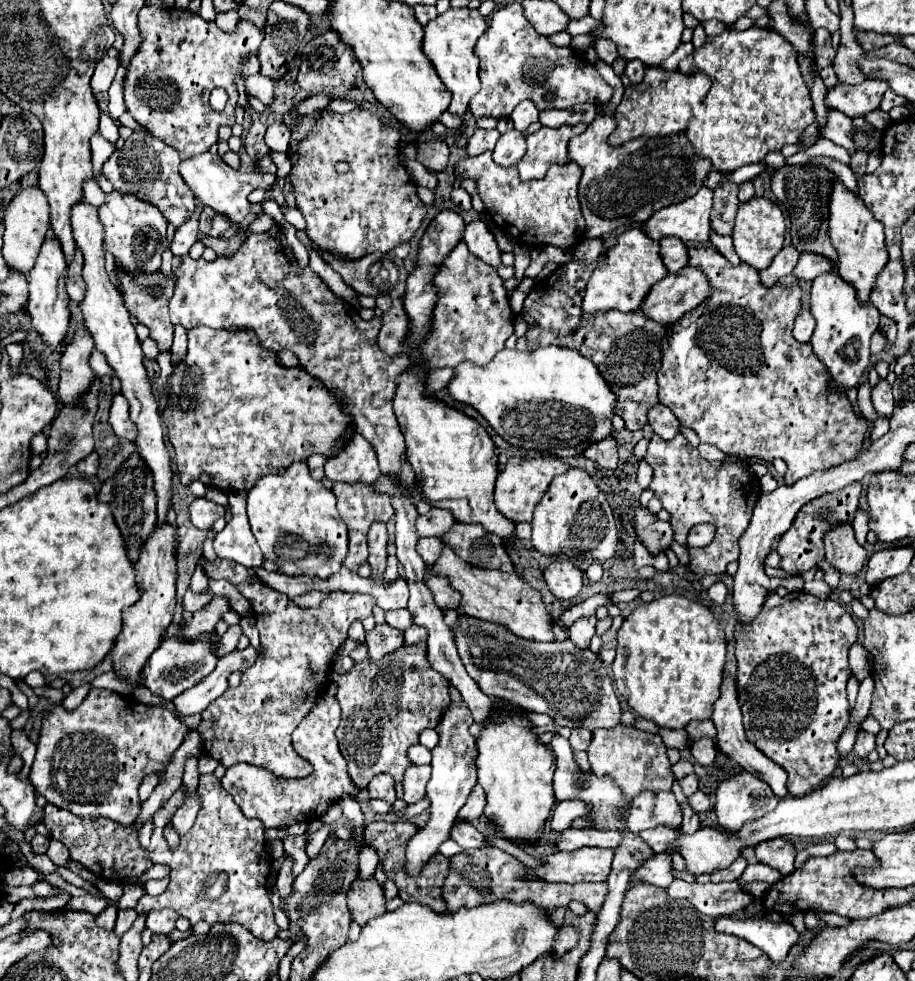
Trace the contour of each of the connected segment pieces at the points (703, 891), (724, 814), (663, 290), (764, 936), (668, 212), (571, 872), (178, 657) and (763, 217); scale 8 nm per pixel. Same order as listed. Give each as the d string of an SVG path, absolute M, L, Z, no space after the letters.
M674 878L674 882L664 888L664 892L670 898L688 900L698 912L706 916L728 916L752 902L752 896L746 894L736 882L698 884Z
M742 772L724 782L716 790L718 826L726 832L738 832L746 822L764 816L778 806L772 788L760 778Z
M686 266L656 282L642 302L642 312L658 324L672 324L710 296L708 280L698 268Z
M718 918L716 920L716 932L728 932L736 934L754 946L758 946L762 952L766 952L776 964L784 962L788 952L794 944L800 940L800 932L790 922L770 922L766 918L760 920L740 920L740 918Z
M700 188L698 194L686 198L684 202L666 206L652 214L644 224L644 230L654 240L662 236L676 236L684 242L706 244L710 240L710 210L712 210L712 190Z
M578 848L572 852L556 852L540 856L546 866L532 870L530 876L540 876L550 882L600 882L612 870L612 848Z
M216 632L202 634L198 640L178 640L178 638L164 640L156 648L156 652L150 656L148 664L144 666L144 686L150 688L150 692L160 698L174 700L178 694L196 686L214 670L216 662L220 660L220 656L216 652L218 640L220 640L220 636Z
M754 196L746 204L740 204L740 208L738 208L736 226L734 226L734 232L732 232L736 254L742 258L742 262L750 264L752 268L764 270L772 264L774 256L782 250L784 230L786 230L786 222L784 222L782 210L774 202Z

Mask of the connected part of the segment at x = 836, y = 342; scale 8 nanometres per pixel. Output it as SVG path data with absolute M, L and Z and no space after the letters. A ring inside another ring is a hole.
M826 272L814 278L810 312L816 318L816 330L812 334L814 354L822 360L832 376L836 390L852 388L860 382L864 370L870 366L870 336L878 330L880 312L870 302L860 302L856 288L846 284L836 272Z

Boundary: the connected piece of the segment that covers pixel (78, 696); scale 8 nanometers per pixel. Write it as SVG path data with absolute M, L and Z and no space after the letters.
M86 683L78 688L75 688L72 692L65 696L64 700L62 701L62 705L67 710L73 710L77 708L83 702L90 690L90 683Z

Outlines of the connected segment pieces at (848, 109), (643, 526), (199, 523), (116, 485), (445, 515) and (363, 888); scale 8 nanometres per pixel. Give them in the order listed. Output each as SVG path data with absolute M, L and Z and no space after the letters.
M866 76L860 84L836 84L828 96L826 104L830 108L836 108L844 112L846 116L864 116L880 106L880 100L884 92L888 90L886 80L874 80L872 76Z
M632 502L634 514L636 514L636 532L640 540L646 544L646 548L654 554L664 550L672 544L672 528L668 522L656 520L654 514L650 514L646 508L640 506L640 502Z
M196 498L192 504L190 504L190 520L196 528L208 532L212 528L212 524L226 516L226 508L224 506L218 506L216 502L210 502L206 498Z
M134 452L118 468L118 472L102 484L100 494L98 494L98 500L104 502L104 504L108 504L110 510L112 510L112 514L114 514L116 526L120 528L122 538L126 542L126 554L128 554L130 562L138 560L144 542L148 540L148 536L156 528L156 494L154 494L152 484L154 484L152 482L152 472L148 472L148 468L142 462L142 458Z
M432 508L428 514L418 516L416 520L416 530L420 536L444 536L452 526L456 524L456 518L452 516L450 510L440 510Z
M356 878L348 890L348 908L352 918L364 926L368 920L372 920L372 916L380 916L386 908L384 908L384 892L382 886L374 880L374 878Z

